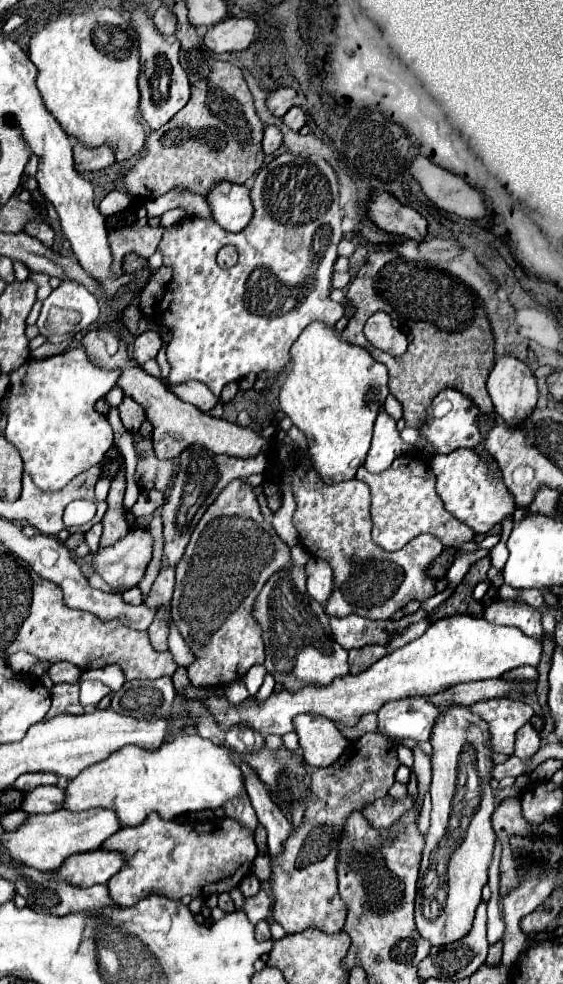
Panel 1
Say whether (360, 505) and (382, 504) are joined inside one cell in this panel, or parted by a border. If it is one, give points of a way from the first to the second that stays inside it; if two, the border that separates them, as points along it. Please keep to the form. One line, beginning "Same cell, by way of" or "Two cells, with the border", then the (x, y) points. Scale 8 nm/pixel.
Two cells, with the border (356, 478), (366, 483), (371, 490), (372, 540), (379, 547), (382, 547), (385, 551), (398, 551), (412, 538), (423, 533), (436, 535), (444, 546)

